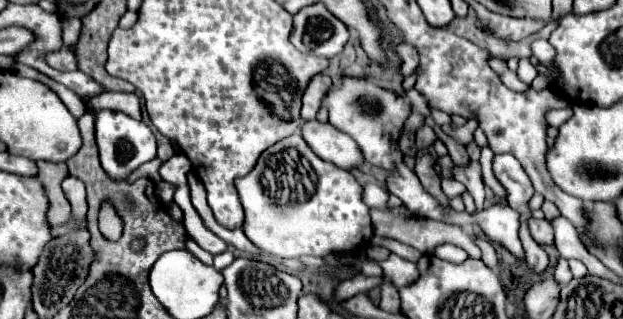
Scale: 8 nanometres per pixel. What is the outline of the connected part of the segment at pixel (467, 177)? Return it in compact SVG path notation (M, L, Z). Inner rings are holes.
M470 160L470 164L466 166L452 166L452 174L454 180L462 182L466 186L466 190L472 194L476 208L482 210L482 202L484 202L484 184L480 182L480 164L476 160Z

